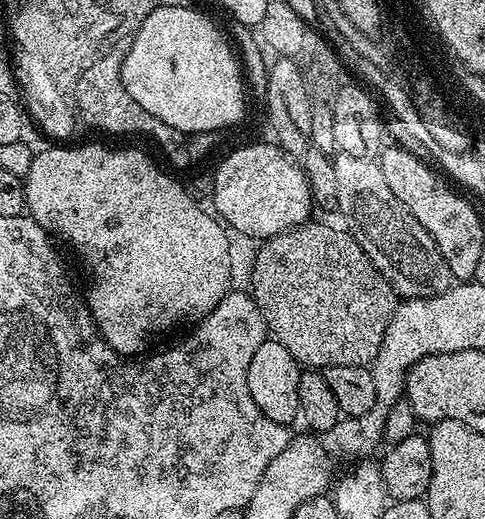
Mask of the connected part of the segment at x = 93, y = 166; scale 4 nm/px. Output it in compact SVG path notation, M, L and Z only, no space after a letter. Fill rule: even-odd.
M80 145L77 149L44 149L28 165L28 177L23 178L24 204L32 220L38 222L49 234L61 237L80 249L89 249L84 261L88 264L88 273L92 276L92 286L86 289L88 310L96 321L96 328L104 336L104 341L121 357L129 359L143 354L151 337L172 329L176 321L181 321L187 327L194 327L206 315L222 303L222 299L233 288L232 285L232 245L228 242L229 230L211 212L207 213L196 201L171 177L171 172L163 173L140 149L107 149L104 145Z

